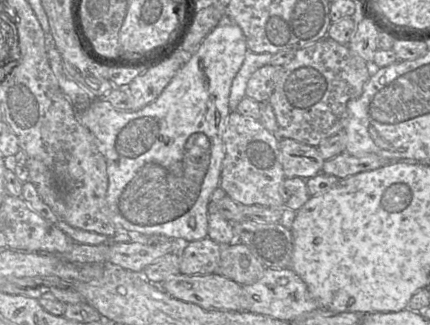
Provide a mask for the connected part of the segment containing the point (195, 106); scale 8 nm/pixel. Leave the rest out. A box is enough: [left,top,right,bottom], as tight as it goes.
[73,20,247,243]

